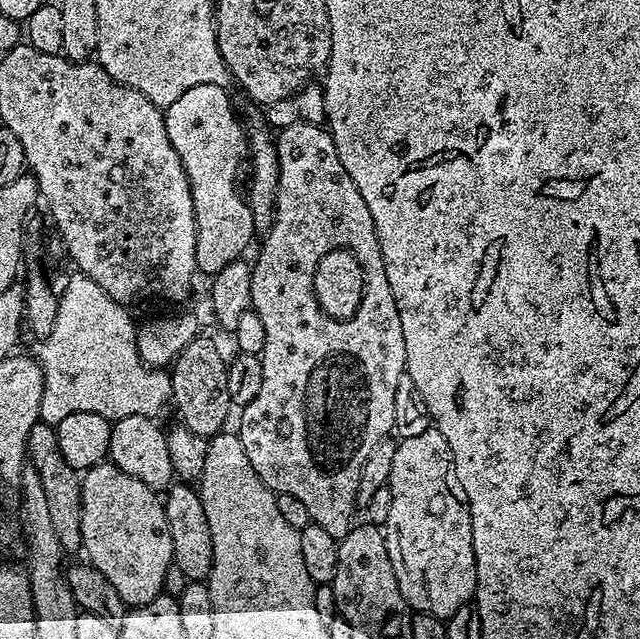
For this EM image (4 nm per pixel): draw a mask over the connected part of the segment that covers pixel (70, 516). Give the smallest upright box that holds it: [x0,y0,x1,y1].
[27,421,82,555]

